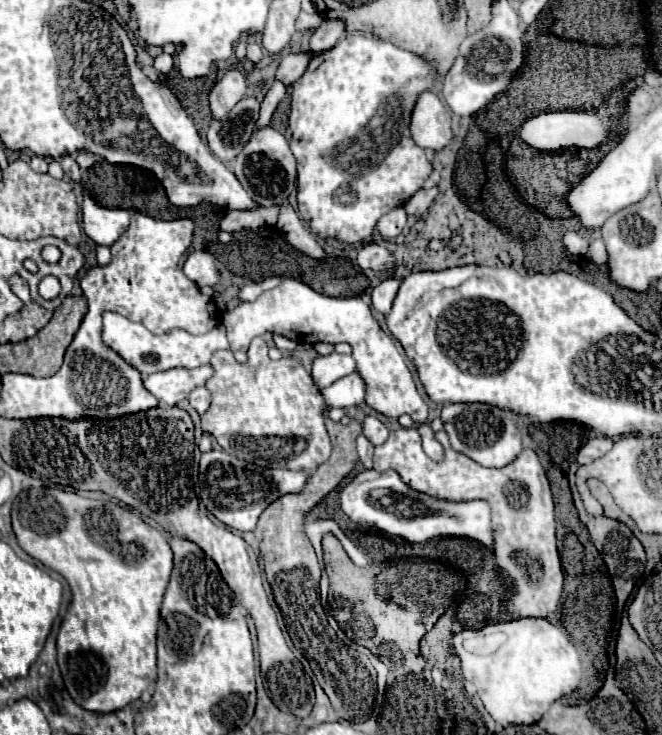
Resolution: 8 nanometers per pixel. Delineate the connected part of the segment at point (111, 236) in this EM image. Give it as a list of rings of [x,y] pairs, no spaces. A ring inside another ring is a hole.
[[[85,192],[85,202],[83,202],[83,230],[85,234],[99,246],[113,246],[123,232],[129,228],[129,210],[107,210],[101,208],[91,200],[91,196]]]

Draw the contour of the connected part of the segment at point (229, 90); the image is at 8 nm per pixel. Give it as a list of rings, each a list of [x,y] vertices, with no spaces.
[[[229,70],[211,90],[209,94],[209,106],[215,120],[221,120],[233,110],[233,106],[245,96],[247,84],[245,76],[239,70]]]

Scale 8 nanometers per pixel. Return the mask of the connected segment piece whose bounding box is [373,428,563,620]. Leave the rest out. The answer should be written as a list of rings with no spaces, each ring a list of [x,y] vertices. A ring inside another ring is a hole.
[[[399,428],[389,434],[385,444],[375,448],[373,468],[395,470],[409,488],[429,494],[431,498],[449,502],[489,502],[495,560],[501,572],[511,580],[507,614],[511,620],[549,618],[555,610],[545,610],[541,598],[533,594],[533,588],[563,588],[563,572],[555,540],[553,496],[537,454],[533,450],[523,450],[519,458],[505,468],[485,468],[469,456],[455,452],[443,430],[437,432],[435,438],[445,448],[443,462],[433,462],[423,452],[417,428]]]

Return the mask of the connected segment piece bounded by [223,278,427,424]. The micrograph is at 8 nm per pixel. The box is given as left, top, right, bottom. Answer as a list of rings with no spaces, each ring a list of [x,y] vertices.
[[[287,278],[277,288],[263,292],[257,300],[241,302],[239,306],[235,306],[231,312],[227,312],[223,316],[223,324],[227,328],[227,338],[231,342],[231,352],[237,352],[237,350],[247,352],[251,338],[263,336],[265,332],[287,336],[287,338],[291,338],[291,340],[295,340],[299,344],[317,344],[317,342],[337,344],[337,342],[347,342],[353,348],[353,360],[357,364],[357,372],[361,374],[361,378],[365,382],[365,404],[371,406],[375,412],[379,412],[383,416],[389,416],[389,418],[399,418],[401,414],[409,414],[415,424],[427,422],[427,404],[419,396],[415,380],[413,380],[403,356],[399,354],[399,350],[391,342],[391,336],[385,334],[379,328],[379,324],[375,322],[375,318],[371,314],[370,296],[365,293],[349,298],[325,296],[325,294],[315,292],[313,288],[303,284],[301,280]]]

